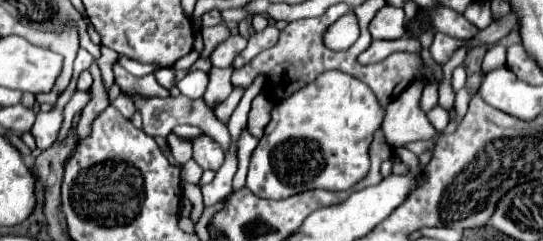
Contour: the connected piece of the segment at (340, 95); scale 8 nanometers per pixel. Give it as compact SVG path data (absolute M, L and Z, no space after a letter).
M325 71L321 73L313 83L309 83L307 87L299 89L295 95L291 95L289 99L281 101L281 105L275 103L273 111L271 111L271 121L269 125L265 127L265 135L263 139L259 141L257 149L253 151L253 157L251 157L251 165L249 165L249 173L247 173L247 189L261 197L261 199L285 199L289 195L295 195L299 191L307 191L307 189L329 189L329 191L343 191L343 189L351 189L355 183L359 183L363 177L367 177L367 171L369 171L369 145L373 141L373 133L377 131L377 127L381 125L383 121L383 107L377 103L375 95L371 93L371 89L361 83L359 79L351 77L351 75L345 75L341 71Z

